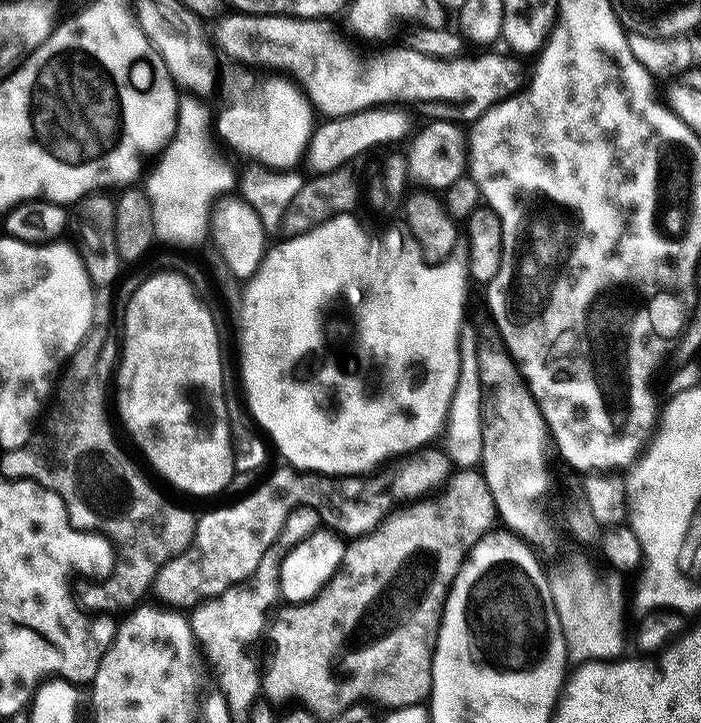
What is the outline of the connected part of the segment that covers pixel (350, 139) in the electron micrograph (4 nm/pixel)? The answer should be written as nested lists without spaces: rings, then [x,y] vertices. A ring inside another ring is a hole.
[[[377,106],[367,108],[361,112],[355,112],[349,116],[337,116],[325,119],[325,124],[317,123],[312,130],[312,141],[308,144],[306,153],[306,164],[313,169],[313,173],[333,172],[335,168],[342,168],[351,165],[355,156],[360,156],[363,152],[368,152],[371,148],[380,148],[383,144],[396,144],[404,135],[407,137],[413,131],[412,120],[408,117],[408,112],[404,106]]]

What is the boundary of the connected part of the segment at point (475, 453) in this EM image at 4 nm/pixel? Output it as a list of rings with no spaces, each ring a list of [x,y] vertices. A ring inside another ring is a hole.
[[[471,326],[460,329],[460,365],[458,366],[458,386],[454,390],[454,398],[448,411],[448,423],[442,433],[444,440],[444,452],[447,463],[460,470],[472,470],[480,464],[482,458],[482,429],[484,428],[484,391],[482,390],[482,378],[478,370],[478,346],[481,333],[476,333]]]

